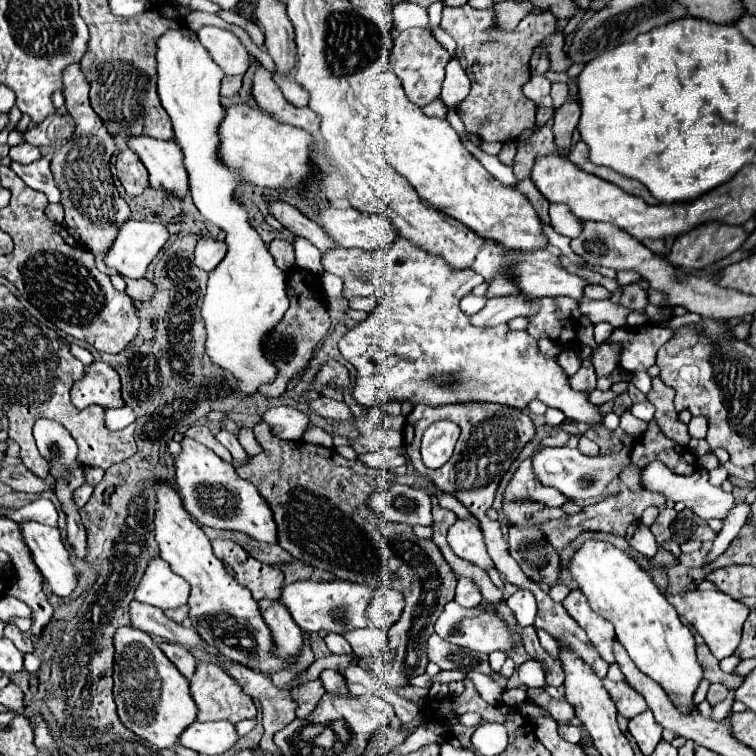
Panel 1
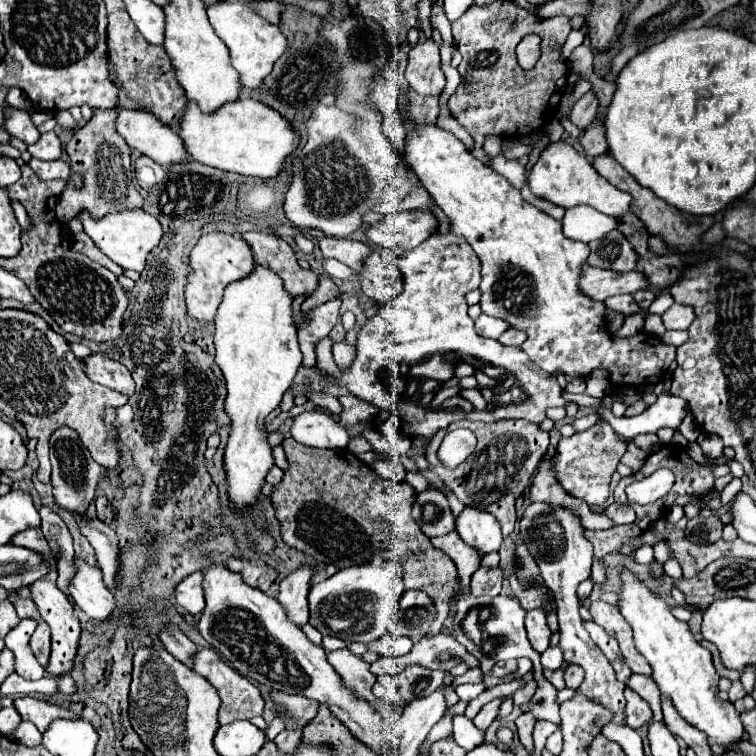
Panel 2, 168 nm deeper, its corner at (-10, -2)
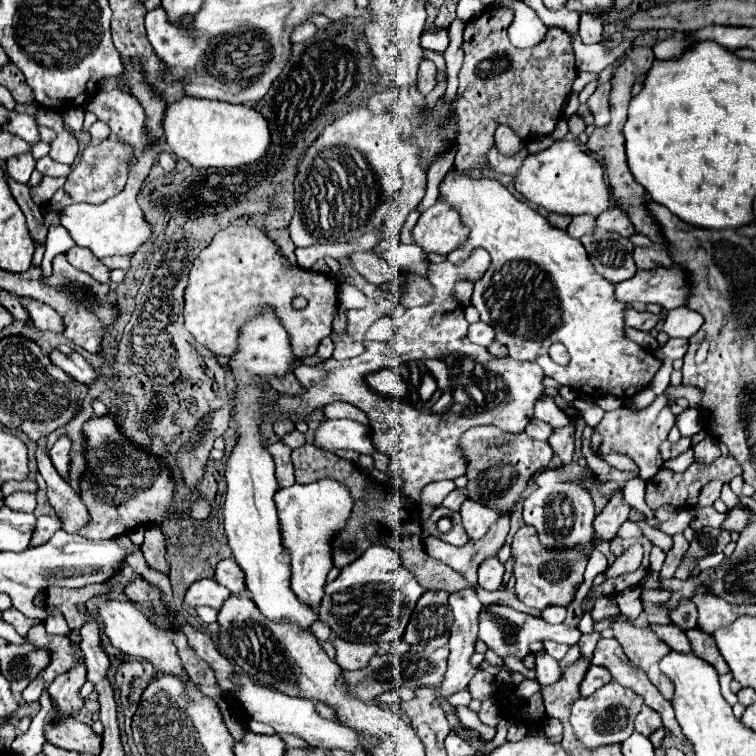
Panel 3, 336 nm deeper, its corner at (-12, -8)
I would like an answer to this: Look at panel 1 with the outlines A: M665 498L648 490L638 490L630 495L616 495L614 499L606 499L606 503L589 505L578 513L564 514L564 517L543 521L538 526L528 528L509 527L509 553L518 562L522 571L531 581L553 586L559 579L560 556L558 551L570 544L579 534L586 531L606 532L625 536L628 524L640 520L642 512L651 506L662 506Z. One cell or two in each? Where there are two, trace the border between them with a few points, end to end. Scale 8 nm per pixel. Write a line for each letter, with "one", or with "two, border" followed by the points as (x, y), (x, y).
A: two, border (538, 526), (544, 539), (557, 551)

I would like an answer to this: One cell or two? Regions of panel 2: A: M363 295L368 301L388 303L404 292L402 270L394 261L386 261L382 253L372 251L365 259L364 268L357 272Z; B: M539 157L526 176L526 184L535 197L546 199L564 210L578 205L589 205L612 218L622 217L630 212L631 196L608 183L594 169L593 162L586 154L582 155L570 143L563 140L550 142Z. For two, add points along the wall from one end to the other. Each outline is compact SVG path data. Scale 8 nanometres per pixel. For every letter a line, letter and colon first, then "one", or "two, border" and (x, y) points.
A: one
B: one

